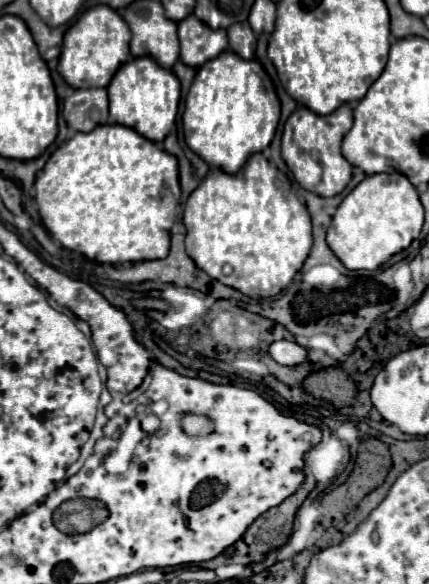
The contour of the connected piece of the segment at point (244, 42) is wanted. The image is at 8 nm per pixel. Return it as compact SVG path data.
M246 21L244 23L234 23L232 27L228 27L228 39L230 39L230 49L236 51L240 57L244 57L244 59L254 57L256 35Z

